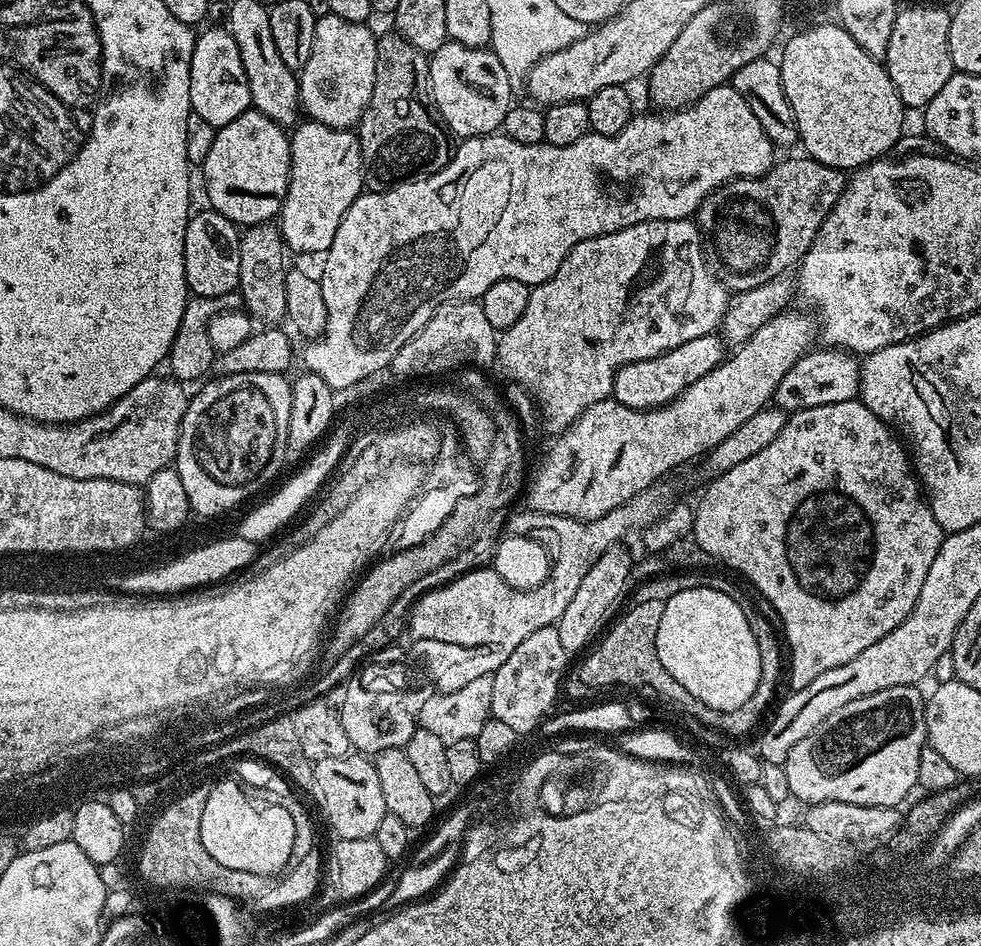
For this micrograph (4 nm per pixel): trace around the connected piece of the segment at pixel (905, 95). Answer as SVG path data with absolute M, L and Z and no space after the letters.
M912 4L909 8L901 7L894 18L894 31L890 33L890 46L882 57L884 69L898 90L898 98L905 109L922 110L950 82L954 74L948 35L952 13L946 7L931 8L928 4Z

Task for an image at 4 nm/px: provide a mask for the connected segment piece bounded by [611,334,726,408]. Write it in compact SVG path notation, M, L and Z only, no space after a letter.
M719 335L690 338L690 342L682 342L682 346L674 346L674 350L655 356L652 360L639 360L622 365L614 378L611 399L631 408L661 407L682 394L686 386L698 382L702 374L710 374L710 370L717 368L724 359L726 345Z

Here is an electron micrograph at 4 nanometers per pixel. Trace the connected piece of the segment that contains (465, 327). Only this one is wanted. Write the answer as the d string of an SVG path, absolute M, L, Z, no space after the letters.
M453 300L450 304L443 304L394 354L390 365L390 372L393 377L398 376L436 376L439 372L455 373L457 370L469 366L481 370L487 369L487 364L495 365L496 341L498 333L494 326L490 326L490 321L486 319L486 313L482 306L475 300Z

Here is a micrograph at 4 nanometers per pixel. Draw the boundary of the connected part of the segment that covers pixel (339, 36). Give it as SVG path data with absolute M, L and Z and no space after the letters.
M318 16L314 26L314 50L310 50L310 58L306 58L306 66L298 73L300 104L307 119L316 120L331 128L355 129L368 108L370 98L374 94L376 67L378 66L377 33L368 29L367 23L346 22L346 18L337 16Z

